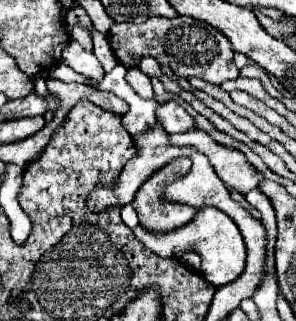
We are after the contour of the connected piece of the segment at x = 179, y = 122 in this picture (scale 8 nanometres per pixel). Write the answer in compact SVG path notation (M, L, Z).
M175 100L157 106L157 120L163 124L163 128L169 134L179 134L179 132L187 132L195 128L193 118Z

